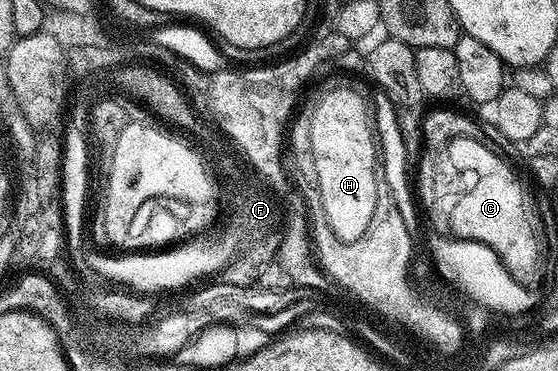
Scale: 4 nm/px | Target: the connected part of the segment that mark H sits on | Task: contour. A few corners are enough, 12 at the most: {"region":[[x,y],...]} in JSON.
{"region":[[354,86],[317,97],[326,221],[354,242],[376,210],[380,151]]}

